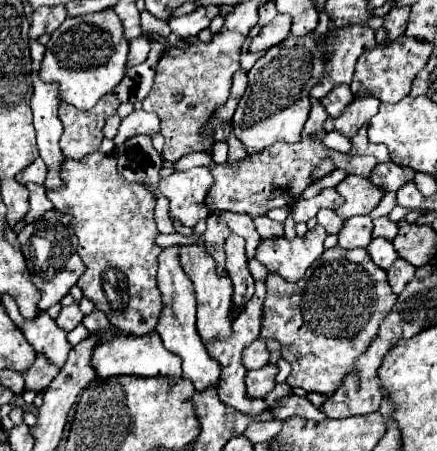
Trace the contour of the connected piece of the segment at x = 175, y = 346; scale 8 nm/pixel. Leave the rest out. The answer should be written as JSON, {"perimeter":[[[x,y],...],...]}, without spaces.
{"perimeter":[[[169,246],[163,248],[159,254],[159,288],[165,300],[165,312],[155,330],[161,336],[165,348],[183,360],[183,376],[193,380],[197,392],[203,392],[207,388],[217,388],[221,378],[221,364],[207,354],[207,350],[203,348],[203,340],[195,328],[195,292],[191,280],[181,270],[177,252],[179,246]]]}

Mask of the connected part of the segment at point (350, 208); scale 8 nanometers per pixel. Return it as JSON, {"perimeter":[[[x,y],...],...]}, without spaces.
{"perimeter":[[[347,176],[337,186],[337,192],[345,198],[345,204],[337,208],[337,214],[347,214],[347,216],[341,216],[343,220],[351,218],[351,214],[353,216],[369,214],[385,194],[381,188],[371,184],[369,178],[363,178],[363,176]]]}

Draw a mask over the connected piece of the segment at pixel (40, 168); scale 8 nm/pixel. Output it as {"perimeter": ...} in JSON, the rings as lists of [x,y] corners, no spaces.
{"perimeter":[[[37,158],[37,160],[35,160],[31,166],[27,166],[25,170],[21,170],[21,172],[17,174],[17,182],[19,182],[19,184],[29,184],[29,182],[43,184],[45,174],[47,174],[45,162],[43,162],[41,158]]]}

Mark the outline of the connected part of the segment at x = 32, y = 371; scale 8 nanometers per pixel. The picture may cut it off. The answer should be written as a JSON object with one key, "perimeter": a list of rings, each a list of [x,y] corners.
{"perimeter":[[[37,356],[35,362],[27,368],[27,372],[23,372],[25,376],[25,392],[33,390],[33,392],[43,392],[45,386],[51,384],[51,380],[59,374],[57,366],[49,364],[43,356]]]}

